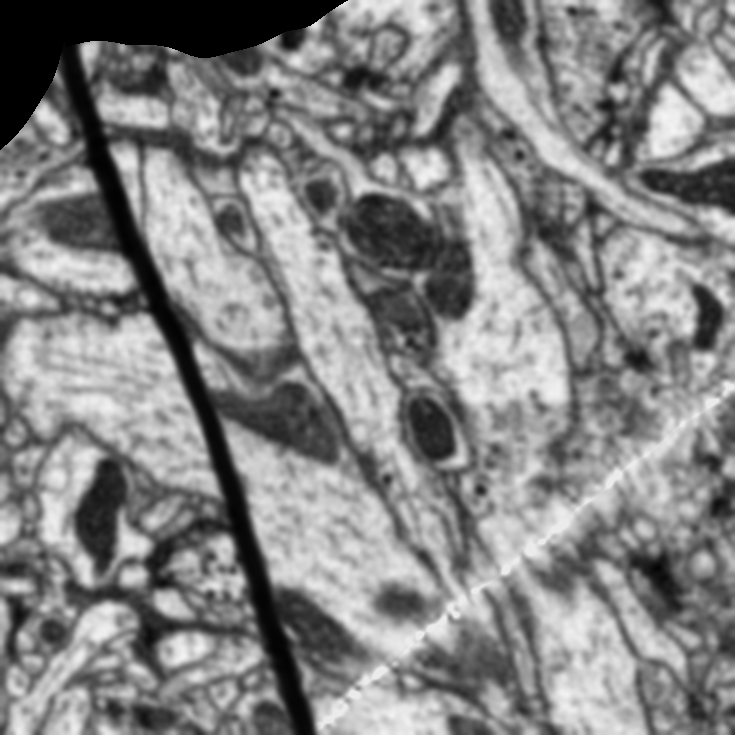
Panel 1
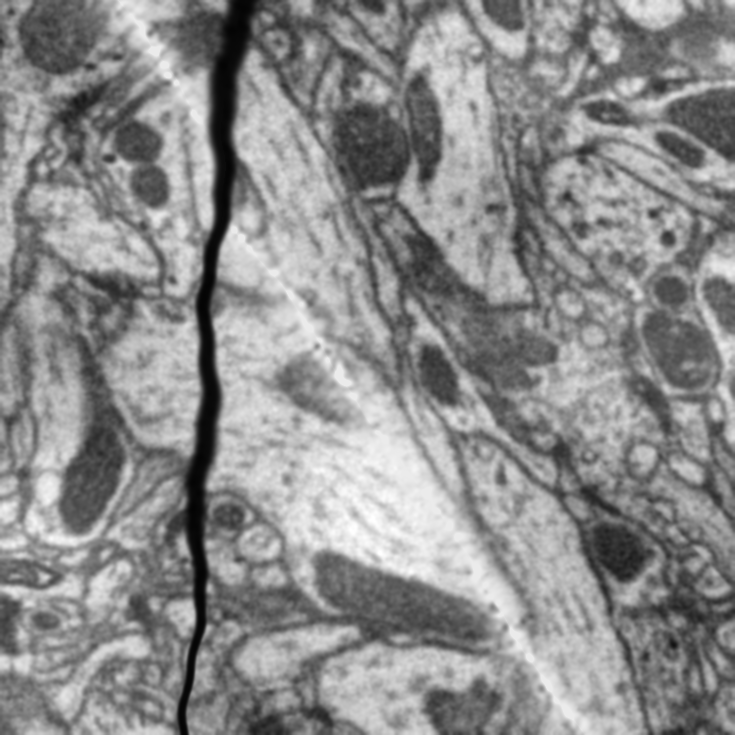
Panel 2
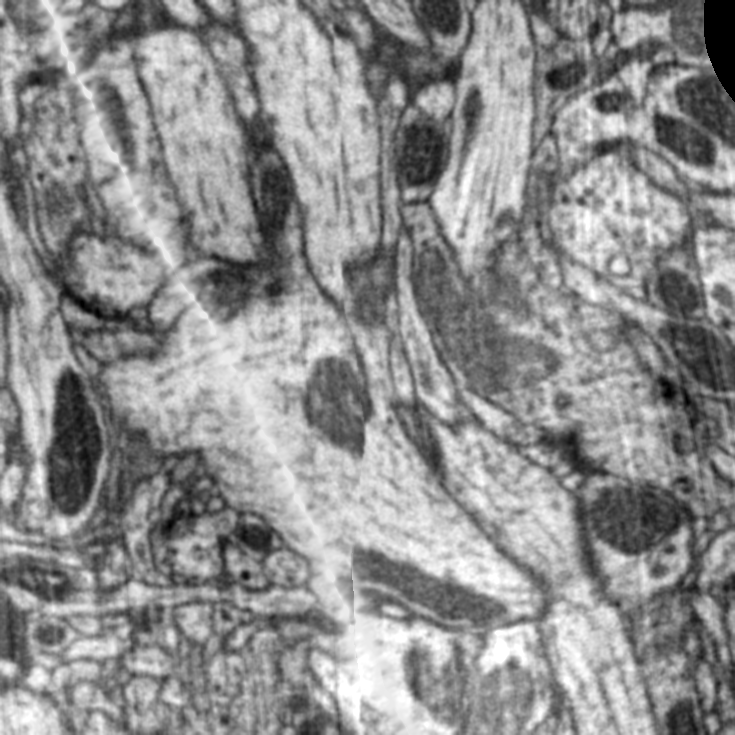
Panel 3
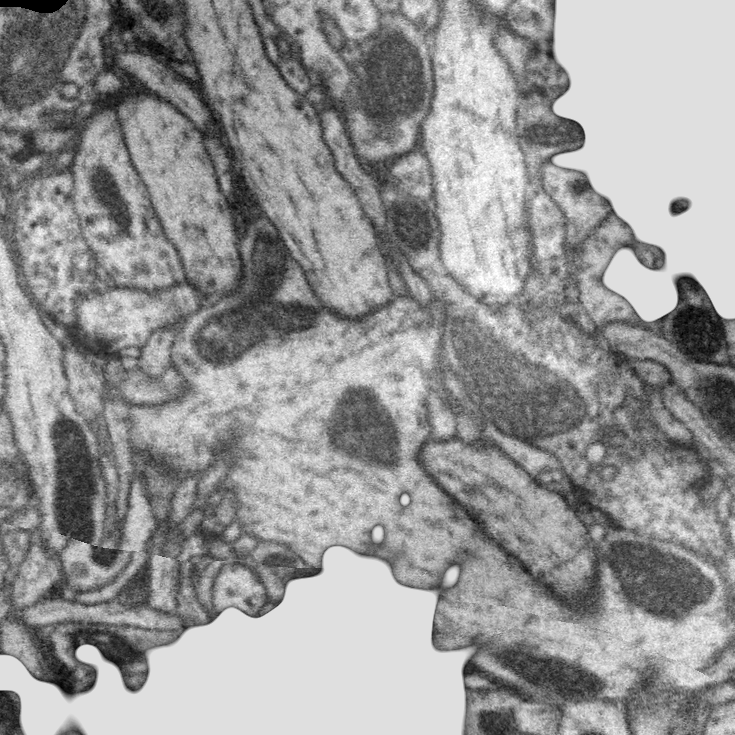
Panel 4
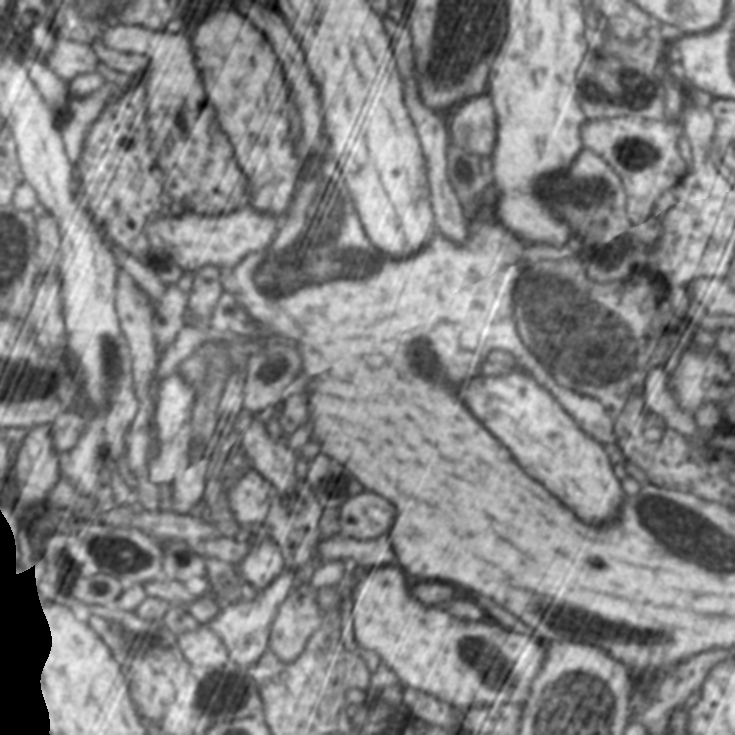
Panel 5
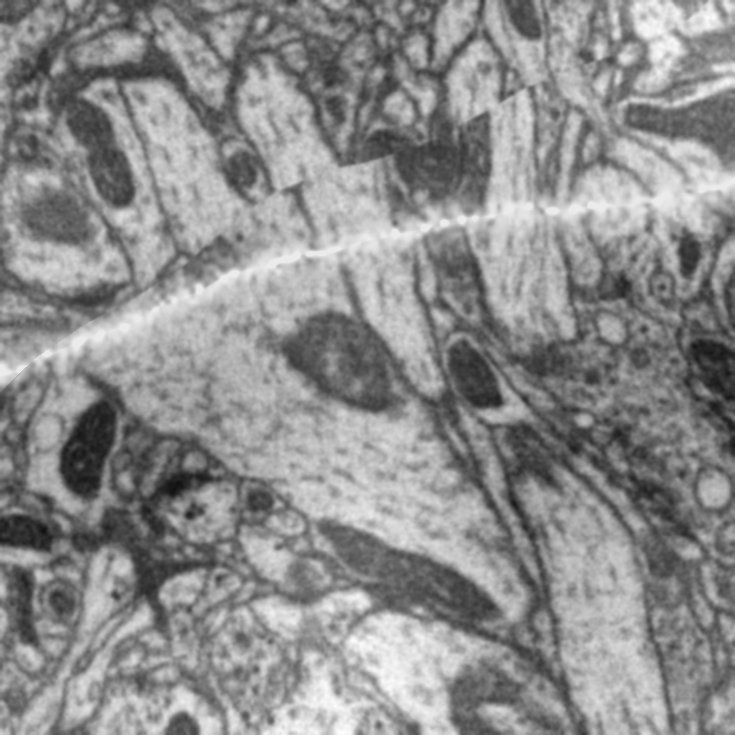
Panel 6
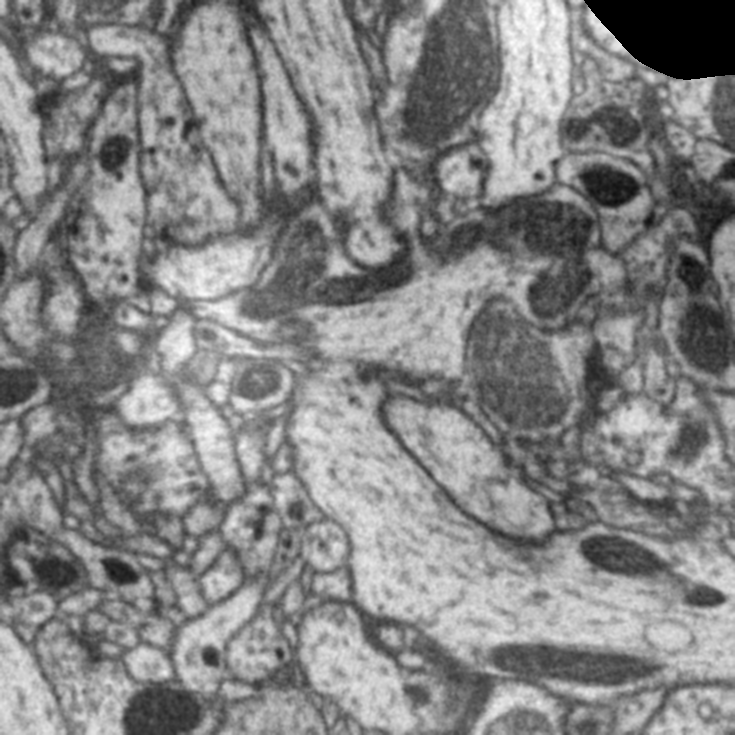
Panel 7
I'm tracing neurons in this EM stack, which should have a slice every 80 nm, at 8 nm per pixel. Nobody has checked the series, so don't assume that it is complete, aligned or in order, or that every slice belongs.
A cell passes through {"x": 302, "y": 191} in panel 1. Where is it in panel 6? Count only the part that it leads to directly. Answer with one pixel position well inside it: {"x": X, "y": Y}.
{"x": 339, "y": 104}

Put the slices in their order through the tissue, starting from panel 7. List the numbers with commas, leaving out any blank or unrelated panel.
7, 5, 4, 3, 2, 6, 1

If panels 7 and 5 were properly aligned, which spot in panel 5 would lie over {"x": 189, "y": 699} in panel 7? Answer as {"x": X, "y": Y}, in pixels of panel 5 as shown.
{"x": 243, "y": 679}

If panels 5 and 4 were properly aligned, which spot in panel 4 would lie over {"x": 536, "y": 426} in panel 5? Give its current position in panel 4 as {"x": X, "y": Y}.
{"x": 482, "y": 480}

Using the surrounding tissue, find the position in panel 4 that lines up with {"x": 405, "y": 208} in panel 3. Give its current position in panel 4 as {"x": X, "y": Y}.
{"x": 414, "y": 276}

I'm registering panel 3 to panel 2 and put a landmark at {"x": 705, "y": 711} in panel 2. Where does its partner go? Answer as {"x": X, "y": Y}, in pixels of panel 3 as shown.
{"x": 711, "y": 680}

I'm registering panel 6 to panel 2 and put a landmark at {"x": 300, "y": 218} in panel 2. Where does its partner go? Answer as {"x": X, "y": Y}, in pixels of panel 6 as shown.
{"x": 333, "y": 189}

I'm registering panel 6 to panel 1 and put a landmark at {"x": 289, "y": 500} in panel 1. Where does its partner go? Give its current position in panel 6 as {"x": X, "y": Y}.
{"x": 326, "y": 436}

